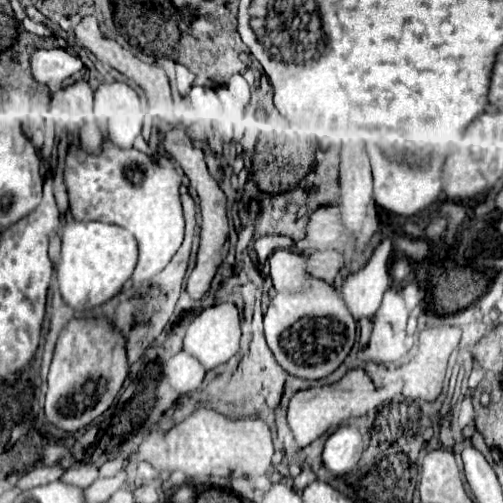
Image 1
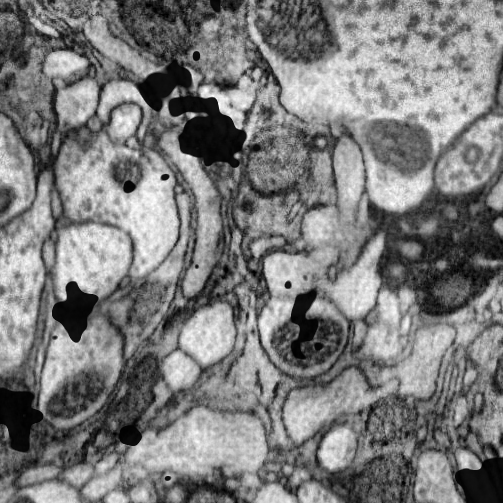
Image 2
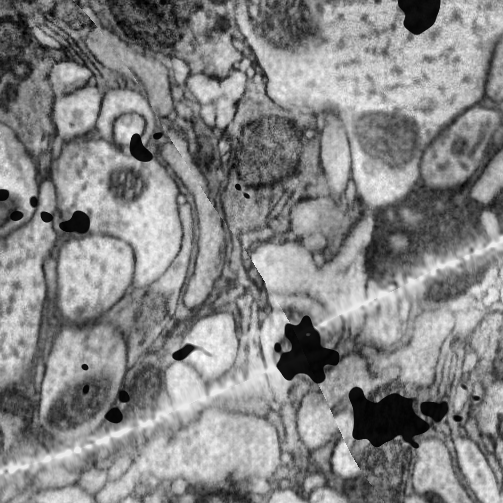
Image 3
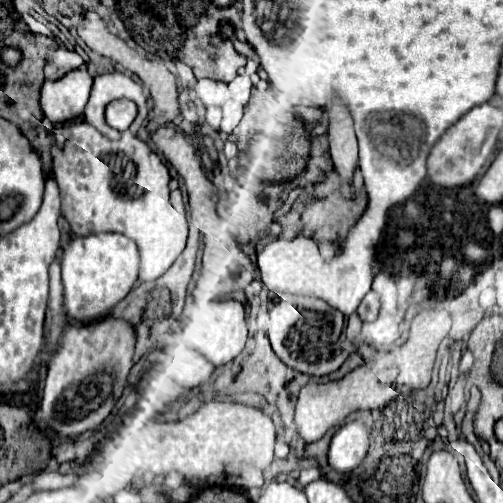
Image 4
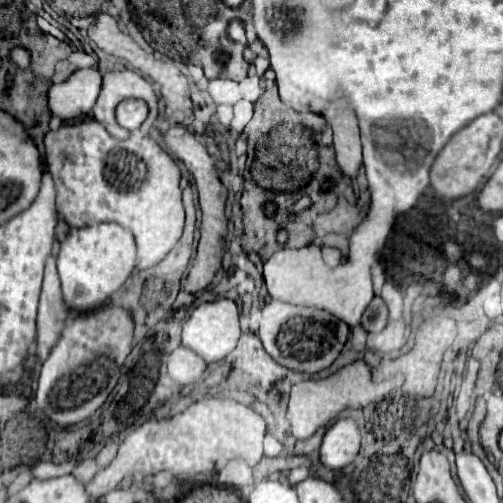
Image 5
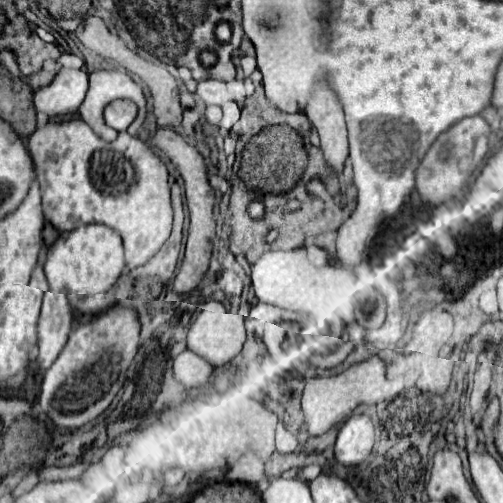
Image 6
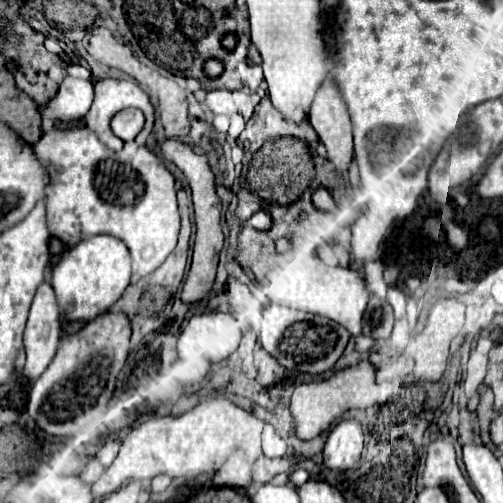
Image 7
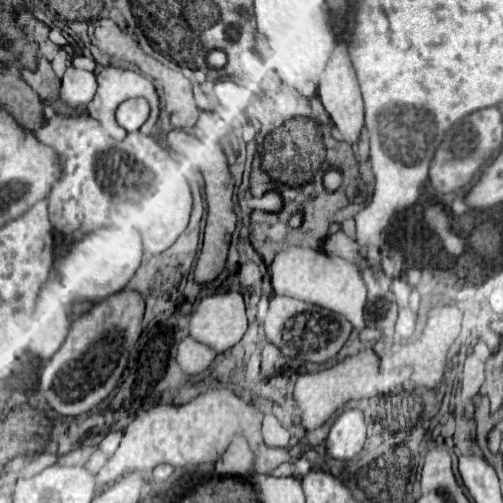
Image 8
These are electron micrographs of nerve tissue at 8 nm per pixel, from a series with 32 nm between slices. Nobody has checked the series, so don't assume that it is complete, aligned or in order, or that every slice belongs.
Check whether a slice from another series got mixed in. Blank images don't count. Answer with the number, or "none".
none

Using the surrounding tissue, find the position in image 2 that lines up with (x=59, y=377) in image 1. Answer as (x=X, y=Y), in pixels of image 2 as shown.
(x=53, y=377)

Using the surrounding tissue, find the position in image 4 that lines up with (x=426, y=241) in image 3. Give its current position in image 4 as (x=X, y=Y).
(x=434, y=239)

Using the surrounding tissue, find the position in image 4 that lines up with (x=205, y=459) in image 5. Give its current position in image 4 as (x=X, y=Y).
(x=214, y=460)

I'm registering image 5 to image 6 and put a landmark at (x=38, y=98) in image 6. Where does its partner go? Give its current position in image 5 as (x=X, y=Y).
(x=51, y=96)

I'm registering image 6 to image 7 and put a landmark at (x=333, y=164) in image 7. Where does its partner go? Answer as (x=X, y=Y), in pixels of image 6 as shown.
(x=327, y=153)

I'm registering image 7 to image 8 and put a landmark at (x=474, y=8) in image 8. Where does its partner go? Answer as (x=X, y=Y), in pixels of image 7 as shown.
(x=463, y=27)

